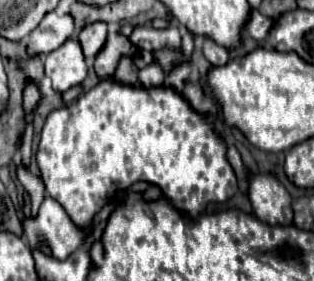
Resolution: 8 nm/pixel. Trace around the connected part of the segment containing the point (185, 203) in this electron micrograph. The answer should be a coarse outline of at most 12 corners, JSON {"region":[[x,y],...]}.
{"region":[[104,80],[54,110],[38,166],[86,226],[138,180],[190,214],[238,182],[172,88]]}

